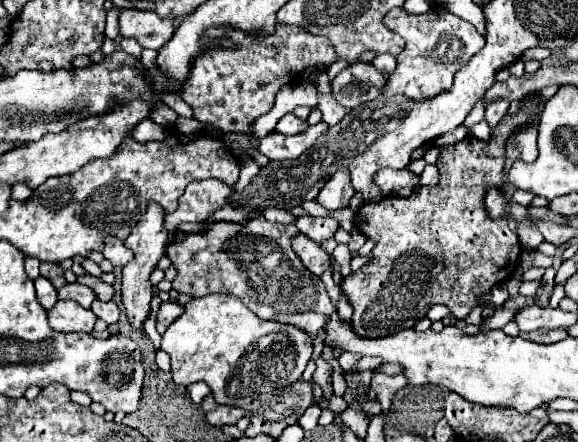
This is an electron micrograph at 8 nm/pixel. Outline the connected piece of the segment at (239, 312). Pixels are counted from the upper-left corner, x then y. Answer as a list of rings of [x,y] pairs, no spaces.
[[[204,295],[184,305],[182,317],[162,335],[162,349],[170,355],[176,385],[204,381],[220,405],[248,407],[260,393],[300,381],[312,357],[312,339],[292,325],[260,321],[232,295]]]

